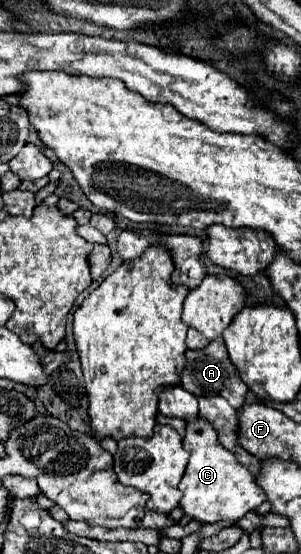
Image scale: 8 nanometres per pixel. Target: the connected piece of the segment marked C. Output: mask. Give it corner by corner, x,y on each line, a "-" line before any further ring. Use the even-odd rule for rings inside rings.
205,419
187,421
187,433
183,437
183,447
189,451
189,463
185,475
179,483
183,499
179,503
181,511
199,523
233,521
237,523
247,511
257,509
265,501
265,491
255,483
255,477
247,467
243,467
219,441
217,433

